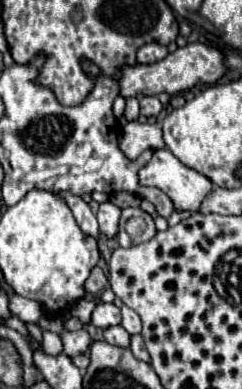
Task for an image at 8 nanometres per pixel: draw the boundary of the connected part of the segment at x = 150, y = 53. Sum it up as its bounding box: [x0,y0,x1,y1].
[138,43,168,63]

